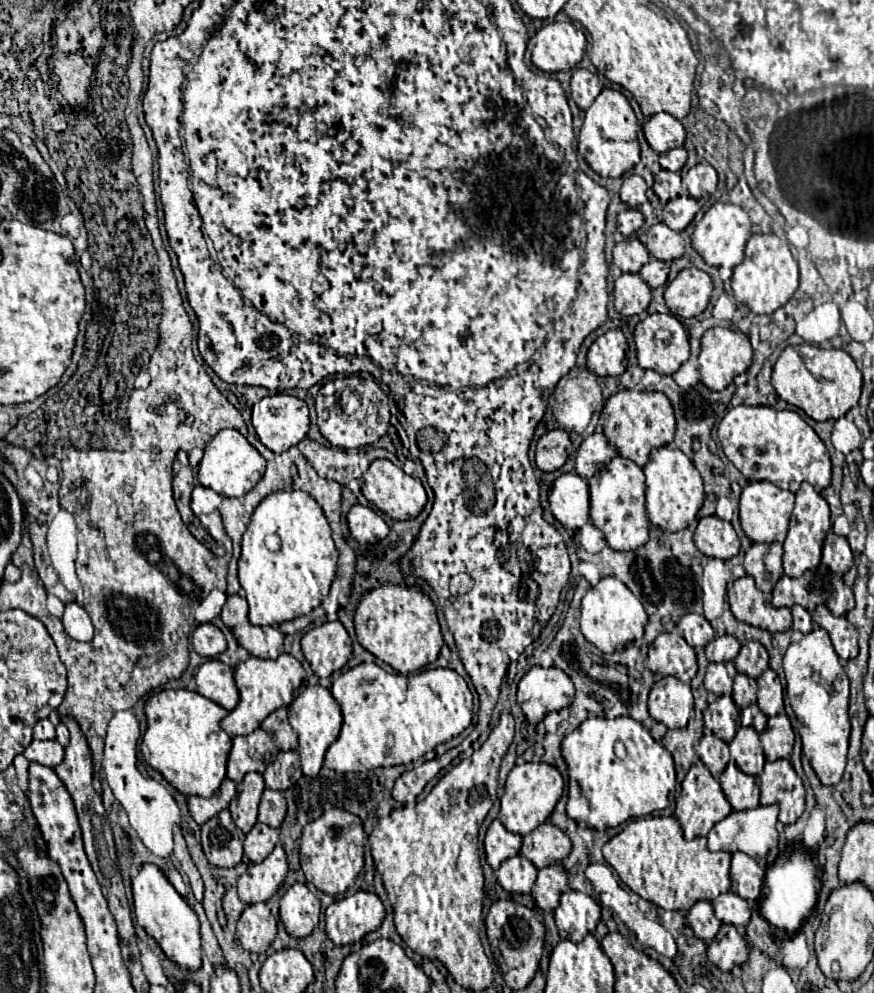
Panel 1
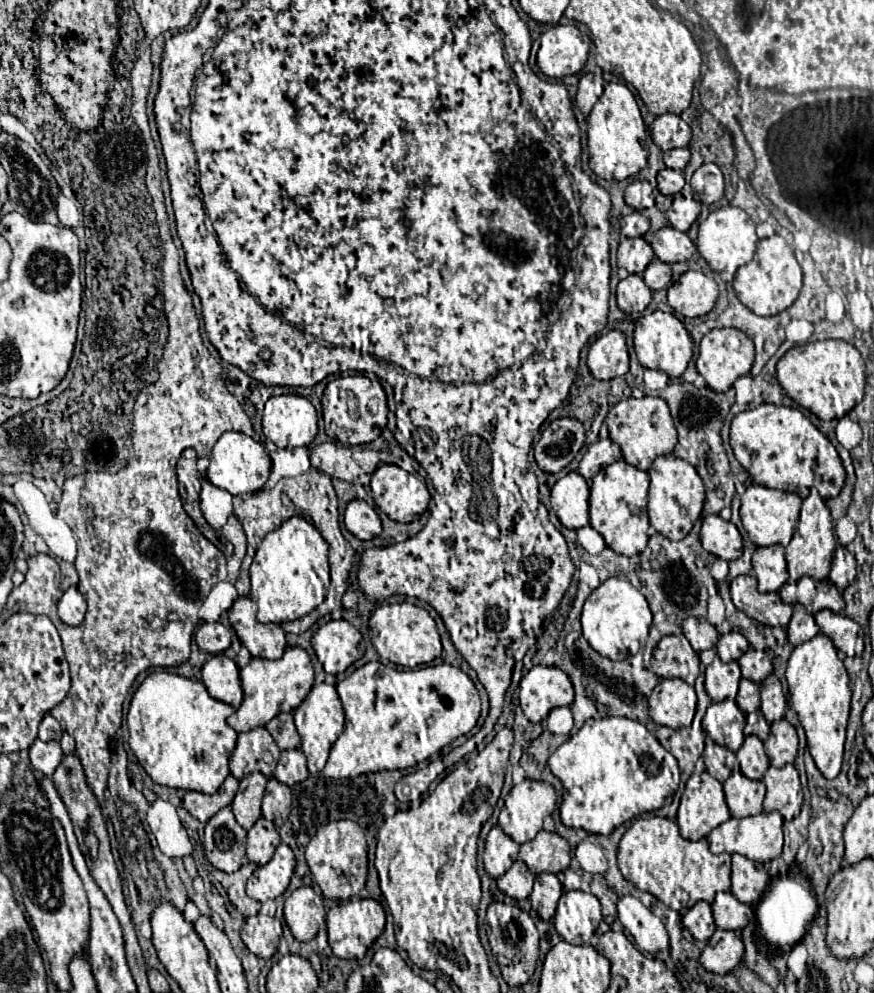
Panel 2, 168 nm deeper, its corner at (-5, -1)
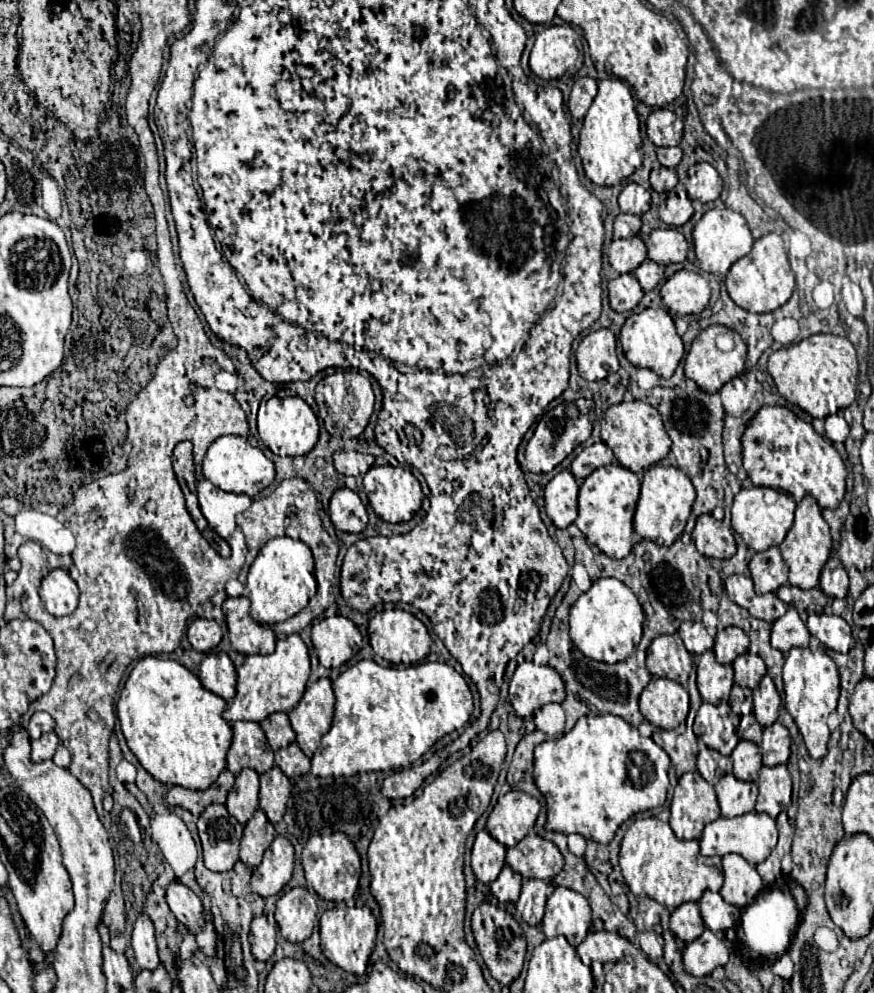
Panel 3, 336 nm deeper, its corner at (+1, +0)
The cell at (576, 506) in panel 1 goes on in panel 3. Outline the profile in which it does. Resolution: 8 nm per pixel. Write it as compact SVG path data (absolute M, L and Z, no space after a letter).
M571 471L557 473L545 487L545 513L559 529L567 529L577 519L579 485Z

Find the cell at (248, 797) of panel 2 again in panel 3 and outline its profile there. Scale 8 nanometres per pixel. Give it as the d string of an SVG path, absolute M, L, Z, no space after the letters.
M243 769L237 775L235 785L231 787L225 803L229 815L233 815L241 825L245 825L257 811L259 807L257 793L259 793L259 775L253 769Z

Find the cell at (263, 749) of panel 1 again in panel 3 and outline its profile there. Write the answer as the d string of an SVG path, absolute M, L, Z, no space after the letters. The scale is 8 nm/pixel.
M239 721L233 723L233 743L227 753L227 769L237 775L243 769L265 773L273 767L273 749L265 739L259 723Z

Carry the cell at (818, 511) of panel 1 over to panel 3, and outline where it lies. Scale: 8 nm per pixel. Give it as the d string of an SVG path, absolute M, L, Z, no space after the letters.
M809 495L803 497L803 501L797 505L795 511L795 523L791 527L791 531L787 533L785 541L779 545L783 561L789 569L789 583L801 589L813 589L815 585L819 585L819 575L821 569L825 565L825 561L829 559L829 551L831 551L831 533L829 533L829 525L825 523L823 515L821 515L821 507L817 505L817 501Z

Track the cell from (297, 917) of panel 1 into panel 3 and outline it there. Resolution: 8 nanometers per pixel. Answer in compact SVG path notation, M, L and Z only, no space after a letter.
M305 887L289 889L277 901L275 921L281 935L291 943L305 941L318 920L318 907L315 897Z

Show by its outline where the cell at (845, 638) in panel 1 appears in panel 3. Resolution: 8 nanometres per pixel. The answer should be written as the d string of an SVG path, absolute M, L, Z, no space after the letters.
M813 613L807 619L807 627L809 627L811 635L815 635L827 649L847 653L853 645L851 627L847 625L847 621L843 617Z

